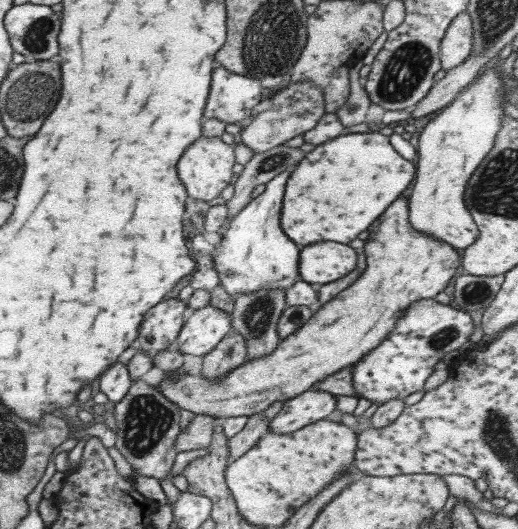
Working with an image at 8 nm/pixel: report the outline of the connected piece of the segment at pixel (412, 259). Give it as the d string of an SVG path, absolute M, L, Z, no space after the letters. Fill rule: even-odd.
M399 196L397 200L393 200L393 204L389 204L389 208L381 214L381 222L377 218L367 232L369 232L369 242L365 242L367 250L363 248L365 256L361 260L365 260L365 266L363 266L365 270L361 270L361 276L338 292L331 301L316 306L311 318L293 334L280 339L272 352L246 360L216 380L208 380L200 374L200 371L197 373L171 372L169 375L175 378L161 379L160 393L179 408L189 410L194 415L209 415L222 420L232 416L248 417L261 413L272 402L289 400L311 388L312 384L322 381L326 376L357 362L388 335L403 312L409 308L409 304L433 299L437 292L441 292L447 286L447 282L453 278L460 264L459 254L449 244L443 244L439 240L433 240L413 230L407 218L405 196Z

